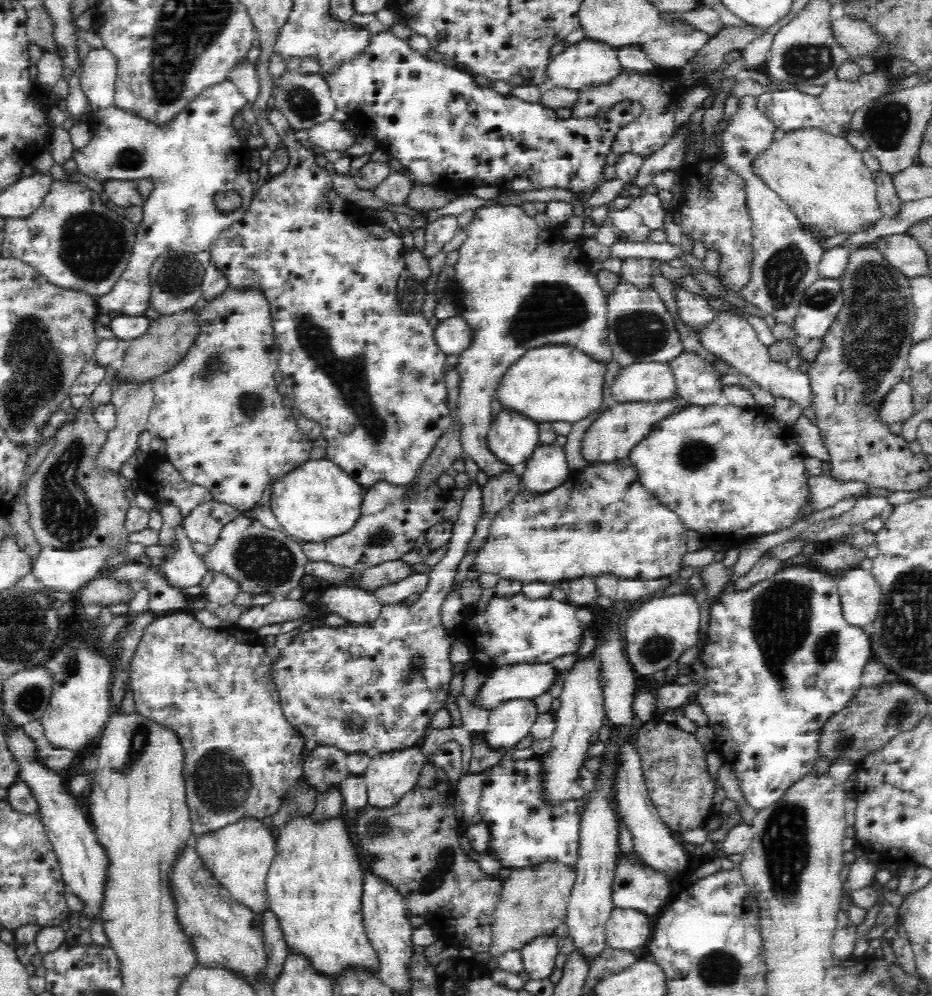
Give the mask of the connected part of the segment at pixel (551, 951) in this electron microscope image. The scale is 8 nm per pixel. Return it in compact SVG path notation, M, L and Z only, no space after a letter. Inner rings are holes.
M556 934L536 935L524 943L521 949L524 970L532 979L548 978L555 967L554 960L559 953Z

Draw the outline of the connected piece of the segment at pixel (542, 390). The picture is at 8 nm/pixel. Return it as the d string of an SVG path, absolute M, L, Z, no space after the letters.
M548 345L524 354L503 374L498 400L502 405L528 414L537 423L569 422L588 418L604 406L604 384L610 374L608 361L596 360L591 354L570 345Z

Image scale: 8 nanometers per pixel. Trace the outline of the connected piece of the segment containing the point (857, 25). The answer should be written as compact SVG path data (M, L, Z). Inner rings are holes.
M847 16L832 20L836 39L853 55L864 56L877 45L872 31L864 22L854 22Z

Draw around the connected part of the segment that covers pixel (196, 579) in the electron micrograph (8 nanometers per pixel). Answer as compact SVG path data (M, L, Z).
M181 525L175 528L175 539L178 549L174 556L165 557L151 564L172 589L182 590L198 586L208 572L202 566L203 562L200 562L198 554L192 547L192 540L186 536Z

